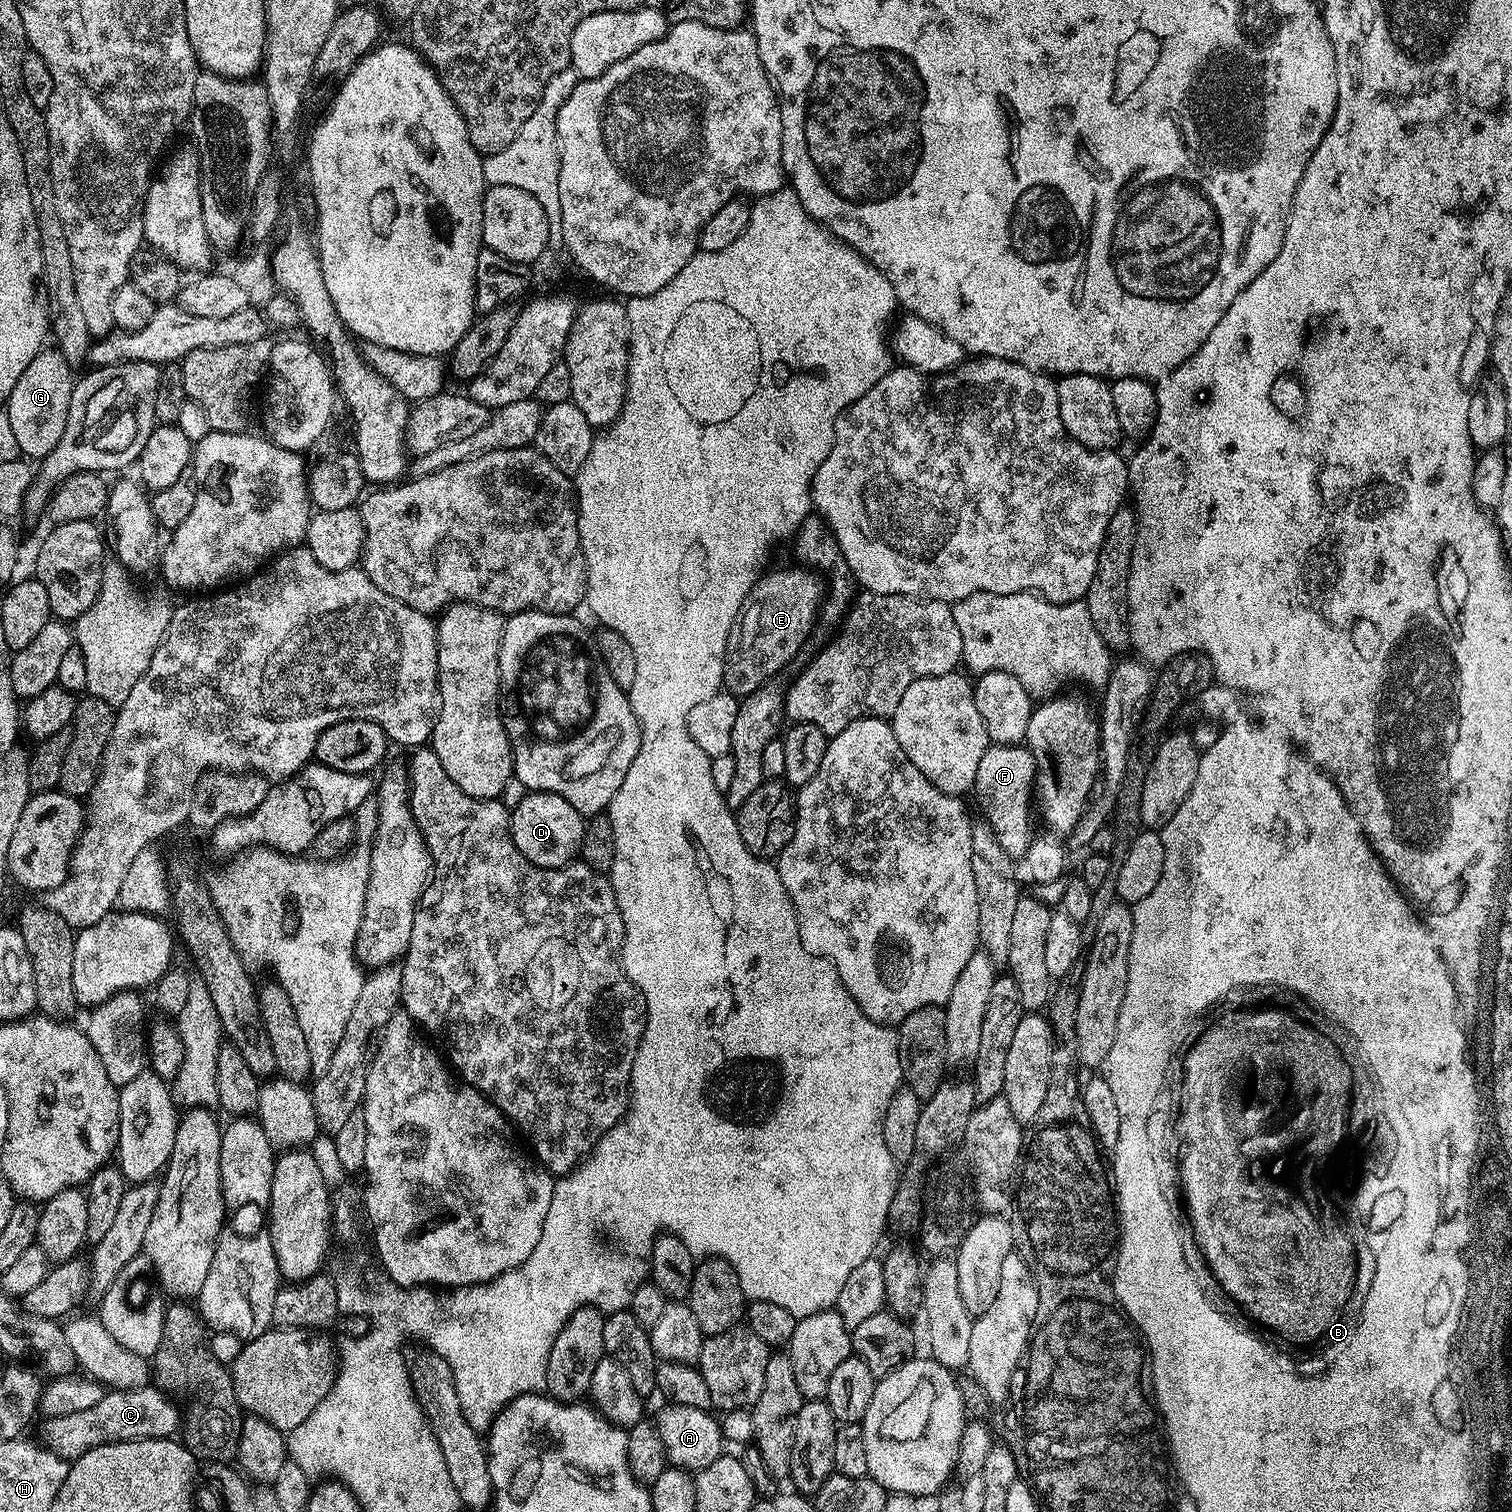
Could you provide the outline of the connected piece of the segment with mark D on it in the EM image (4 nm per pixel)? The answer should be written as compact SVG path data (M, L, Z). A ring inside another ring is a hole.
M528 792L522 802L518 802L518 806L511 809L510 819L514 846L518 846L525 858L534 862L534 866L563 868L565 864L573 863L579 857L586 820L578 814L578 810L574 810L574 806L570 806L570 802L566 802L566 798L553 792Z

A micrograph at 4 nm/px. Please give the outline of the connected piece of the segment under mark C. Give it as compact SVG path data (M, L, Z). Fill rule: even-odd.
M159 1387L118 1388L105 1391L101 1401L86 1410L50 1417L43 1424L43 1443L71 1462L86 1454L86 1450L94 1450L94 1446L119 1440L167 1440L175 1437L182 1428L182 1412L177 1401Z

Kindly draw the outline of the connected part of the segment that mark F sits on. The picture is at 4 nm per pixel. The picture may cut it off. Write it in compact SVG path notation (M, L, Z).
M1023 743L992 744L986 754L982 754L982 762L978 762L974 797L980 803L983 823L994 830L998 846L1002 846L1002 850L1017 862L1027 857L1034 839L1032 828L1028 825L1028 798L1031 794L1033 797L1037 776L1037 758Z

